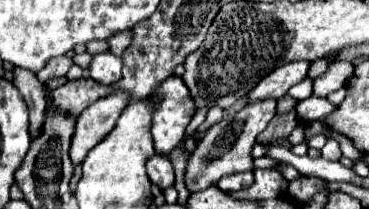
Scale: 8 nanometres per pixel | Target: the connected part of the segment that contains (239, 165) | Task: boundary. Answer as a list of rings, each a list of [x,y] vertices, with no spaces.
[[[264,99],[248,103],[242,111],[238,111],[232,119],[222,119],[220,123],[212,125],[202,141],[198,143],[196,151],[190,157],[190,165],[186,169],[186,187],[190,193],[202,191],[210,185],[216,185],[220,177],[240,173],[240,171],[252,171],[252,145],[256,143],[258,133],[266,129],[270,119],[276,115],[276,101]]]

